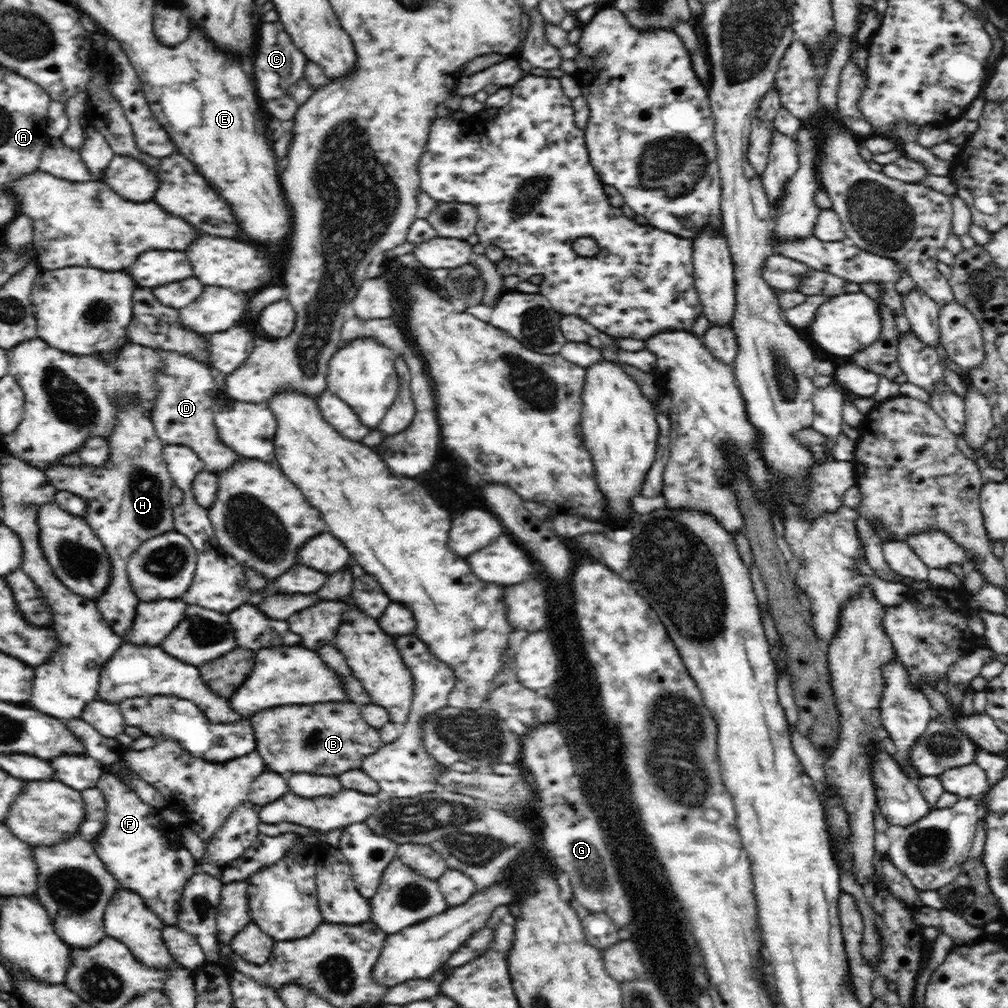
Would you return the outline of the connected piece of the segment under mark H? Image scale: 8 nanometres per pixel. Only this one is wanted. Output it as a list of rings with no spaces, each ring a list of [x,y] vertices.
[[[128,397],[121,406],[124,408],[115,414],[113,431],[106,438],[110,449],[110,456],[103,467],[88,466],[82,463],[80,466],[52,464],[43,470],[47,480],[58,491],[68,491],[84,499],[90,506],[89,514],[84,517],[95,536],[100,538],[104,549],[107,550],[112,565],[112,580],[107,590],[94,600],[97,608],[103,615],[107,624],[112,626],[114,632],[128,632],[136,614],[136,604],[139,604],[138,596],[132,592],[132,584],[128,579],[127,564],[131,554],[154,536],[173,531],[174,514],[173,505],[170,504],[170,489],[173,487],[170,471],[168,471],[164,457],[165,445],[156,434],[153,422],[144,415],[144,407],[134,403],[134,397]]]

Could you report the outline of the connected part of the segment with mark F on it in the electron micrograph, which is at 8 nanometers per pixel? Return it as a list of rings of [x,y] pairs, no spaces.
[[[104,773],[99,778],[97,788],[104,793],[107,801],[107,822],[94,846],[98,850],[100,860],[103,861],[108,872],[115,876],[120,889],[137,892],[143,898],[148,910],[154,912],[165,925],[177,926],[176,912],[180,905],[182,890],[190,877],[198,872],[194,857],[180,841],[179,832],[182,826],[164,821],[159,809],[141,801],[138,794],[130,790],[117,775]]]

